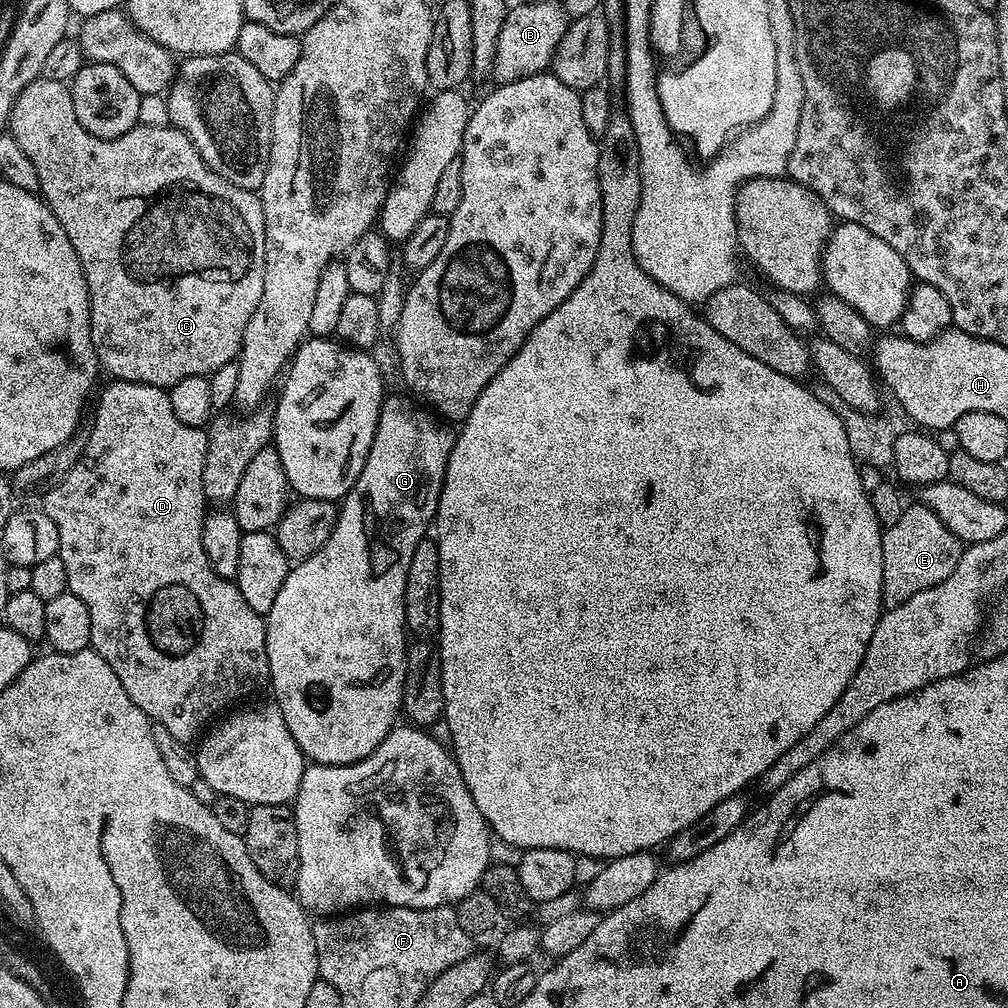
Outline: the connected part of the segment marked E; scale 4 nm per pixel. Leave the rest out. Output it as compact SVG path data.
M913 503L905 507L902 518L894 522L894 526L882 532L882 604L885 609L906 602L906 598L914 598L922 590L930 590L930 586L938 586L950 574L954 574L954 566L958 566L962 542L930 510L925 504Z

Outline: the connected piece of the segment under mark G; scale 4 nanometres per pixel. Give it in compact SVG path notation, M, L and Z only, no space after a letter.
M385 395L384 405L380 407L374 442L370 446L370 454L362 466L362 474L358 474L354 486L344 495L339 505L336 525L330 538L322 548L310 554L310 558L299 561L289 571L286 582L282 582L282 590L278 590L278 598L274 598L274 606L270 606L266 617L266 654L270 662L268 675L270 692L276 695L273 696L274 703L282 710L282 718L286 718L286 726L290 726L290 734L294 734L294 742L298 742L305 757L313 764L353 764L366 758L392 733L392 729L397 727L396 715L399 717L402 712L406 653L406 641L404 642L404 636L406 637L404 623L406 574L410 570L410 558L414 558L414 550L418 542L425 539L427 532L424 531L427 528L429 531L430 525L435 521L436 507L444 485L444 471L448 465L454 439L453 433L451 431L448 433L439 424L441 421L427 407L421 406L415 399L412 400L407 400L404 396Z

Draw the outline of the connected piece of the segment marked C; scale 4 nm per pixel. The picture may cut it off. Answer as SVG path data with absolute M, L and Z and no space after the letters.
M43 78L30 82L14 102L14 108L8 119L10 134L22 146L26 158L34 164L34 174L38 174L38 192L45 204L62 222L70 246L78 254L82 274L88 287L88 301L92 307L92 341L96 358L101 369L109 372L109 377L129 380L139 384L149 384L162 389L182 382L182 378L191 376L209 377L222 366L233 363L239 357L240 343L246 330L246 322L258 310L258 302L264 289L264 255L266 254L266 226L262 214L262 202L253 189L233 186L229 180L219 176L198 154L194 142L181 128L141 122L126 134L113 140L103 140L90 134L78 122L72 105L72 89L62 80Z

